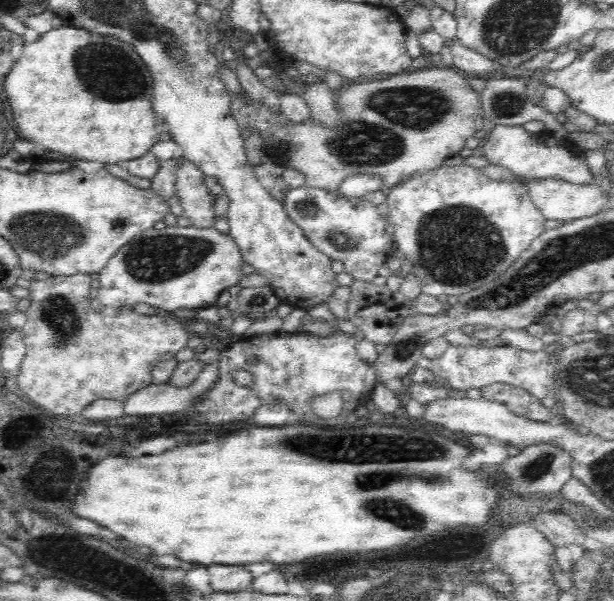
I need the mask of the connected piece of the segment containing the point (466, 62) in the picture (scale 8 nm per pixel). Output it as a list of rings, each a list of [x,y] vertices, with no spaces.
[[[456,38],[445,41],[446,48],[451,51],[454,69],[468,76],[483,77],[487,71],[501,68],[487,57],[464,48]]]

